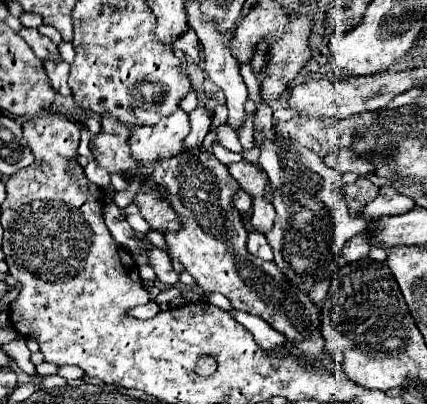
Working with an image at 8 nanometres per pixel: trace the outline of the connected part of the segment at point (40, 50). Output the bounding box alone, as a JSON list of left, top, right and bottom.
[18,28,62,62]

